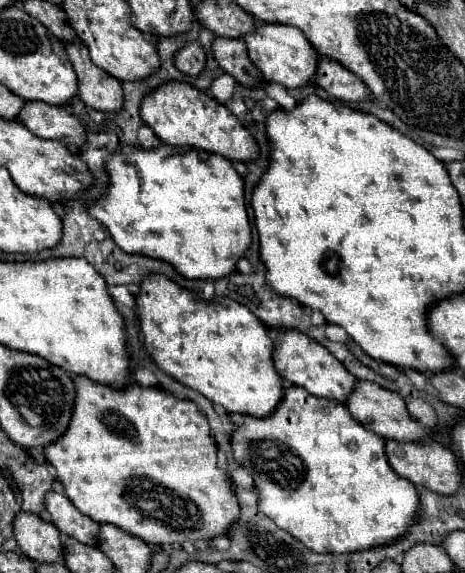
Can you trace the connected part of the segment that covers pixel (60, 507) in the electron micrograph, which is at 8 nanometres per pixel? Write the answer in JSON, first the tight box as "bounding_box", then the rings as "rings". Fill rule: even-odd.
{"bounding_box":[47,491,99,545],"rings":[[[51,491],[47,493],[47,511],[51,515],[53,525],[69,537],[75,537],[77,541],[85,543],[85,545],[99,545],[99,523],[89,519],[87,515],[83,515],[71,501],[67,495]]]}

